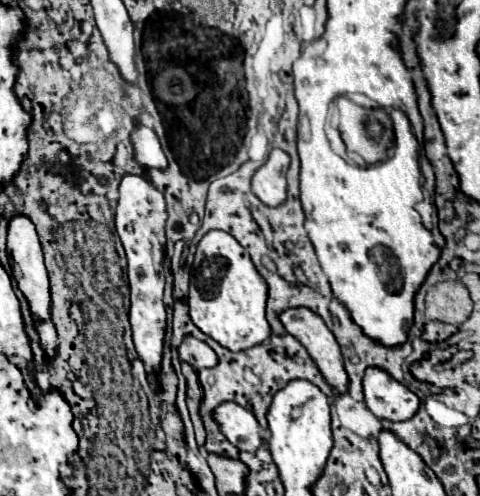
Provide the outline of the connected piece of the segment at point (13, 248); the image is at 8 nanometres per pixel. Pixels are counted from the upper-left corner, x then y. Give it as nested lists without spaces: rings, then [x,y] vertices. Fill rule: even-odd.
[[[16,214],[8,224],[8,254],[12,260],[12,274],[18,280],[20,290],[24,292],[24,296],[30,302],[30,310],[32,310],[32,316],[36,320],[36,328],[38,328],[42,346],[44,346],[48,356],[54,356],[54,352],[56,352],[56,328],[54,328],[52,318],[50,318],[48,274],[46,274],[46,266],[44,266],[44,258],[42,258],[42,246],[40,246],[36,228],[34,228],[32,220],[24,214]]]

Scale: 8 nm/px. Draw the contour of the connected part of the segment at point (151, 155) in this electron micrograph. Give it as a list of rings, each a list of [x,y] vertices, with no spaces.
[[[136,124],[130,134],[130,142],[134,148],[134,160],[144,170],[152,170],[152,168],[166,170],[168,168],[168,160],[160,148],[160,140],[150,126]]]

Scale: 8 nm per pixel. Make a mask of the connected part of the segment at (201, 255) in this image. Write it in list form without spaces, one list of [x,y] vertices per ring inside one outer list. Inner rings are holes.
[[[212,230],[208,232],[196,250],[194,260],[194,282],[190,282],[190,318],[192,322],[220,346],[240,352],[270,338],[270,324],[266,320],[266,300],[268,284],[254,268],[250,254],[232,238],[228,232]],[[220,260],[218,264],[206,264]]]

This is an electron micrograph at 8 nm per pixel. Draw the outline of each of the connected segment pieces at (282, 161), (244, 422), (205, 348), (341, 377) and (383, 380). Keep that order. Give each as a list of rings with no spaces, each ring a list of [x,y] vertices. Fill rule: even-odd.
[[[272,150],[268,162],[256,170],[252,178],[252,192],[266,206],[280,206],[286,200],[286,172],[290,158],[284,150]]]
[[[224,402],[216,408],[214,418],[218,420],[224,436],[240,450],[254,452],[262,444],[260,424],[254,414],[236,402]]]
[[[186,336],[184,342],[180,344],[178,348],[180,352],[180,358],[184,362],[188,362],[192,368],[196,370],[202,370],[202,368],[212,368],[218,364],[218,356],[216,352],[202,340],[198,338],[192,338],[192,336]]]
[[[290,308],[286,312],[280,314],[280,322],[284,324],[284,328],[308,350],[310,358],[314,360],[314,364],[318,366],[318,370],[322,372],[324,380],[338,392],[346,392],[348,390],[348,374],[344,370],[344,362],[342,362],[342,352],[340,352],[340,346],[334,338],[334,334],[328,330],[328,326],[324,324],[324,320],[314,314],[312,310],[308,308]]]
[[[368,368],[364,376],[364,398],[378,418],[400,422],[416,414],[420,398],[380,368]]]

